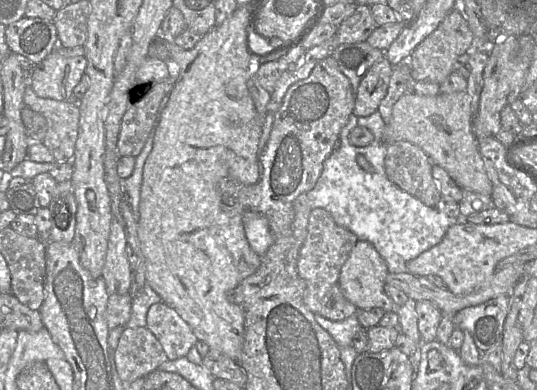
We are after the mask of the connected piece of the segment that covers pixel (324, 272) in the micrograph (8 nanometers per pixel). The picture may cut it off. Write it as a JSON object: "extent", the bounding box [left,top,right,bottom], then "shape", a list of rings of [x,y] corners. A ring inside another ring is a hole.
{"extent":[298,208,358,314],"shape":[[[316,208],[311,211],[307,236],[298,258],[298,275],[305,283],[304,303],[314,314],[319,312],[325,294],[338,283],[341,268],[358,240],[352,231],[337,225],[325,209]]]}

